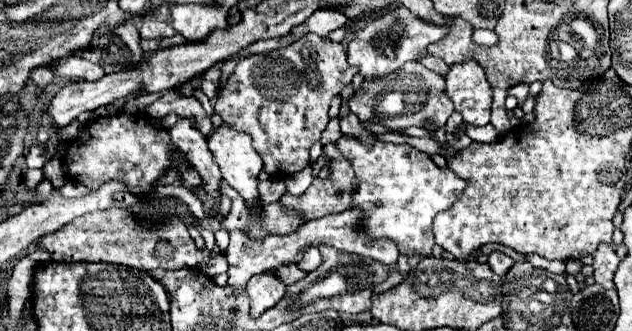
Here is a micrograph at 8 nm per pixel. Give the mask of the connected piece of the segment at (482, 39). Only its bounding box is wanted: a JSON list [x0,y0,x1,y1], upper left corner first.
[472,29,498,47]

